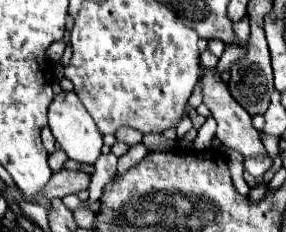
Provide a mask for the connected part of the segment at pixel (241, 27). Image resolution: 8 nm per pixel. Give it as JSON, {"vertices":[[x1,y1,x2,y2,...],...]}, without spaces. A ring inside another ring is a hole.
{"vertices":[[249,16,241,18,235,26,235,34,237,34,237,40,235,44,245,44,249,40]]}

